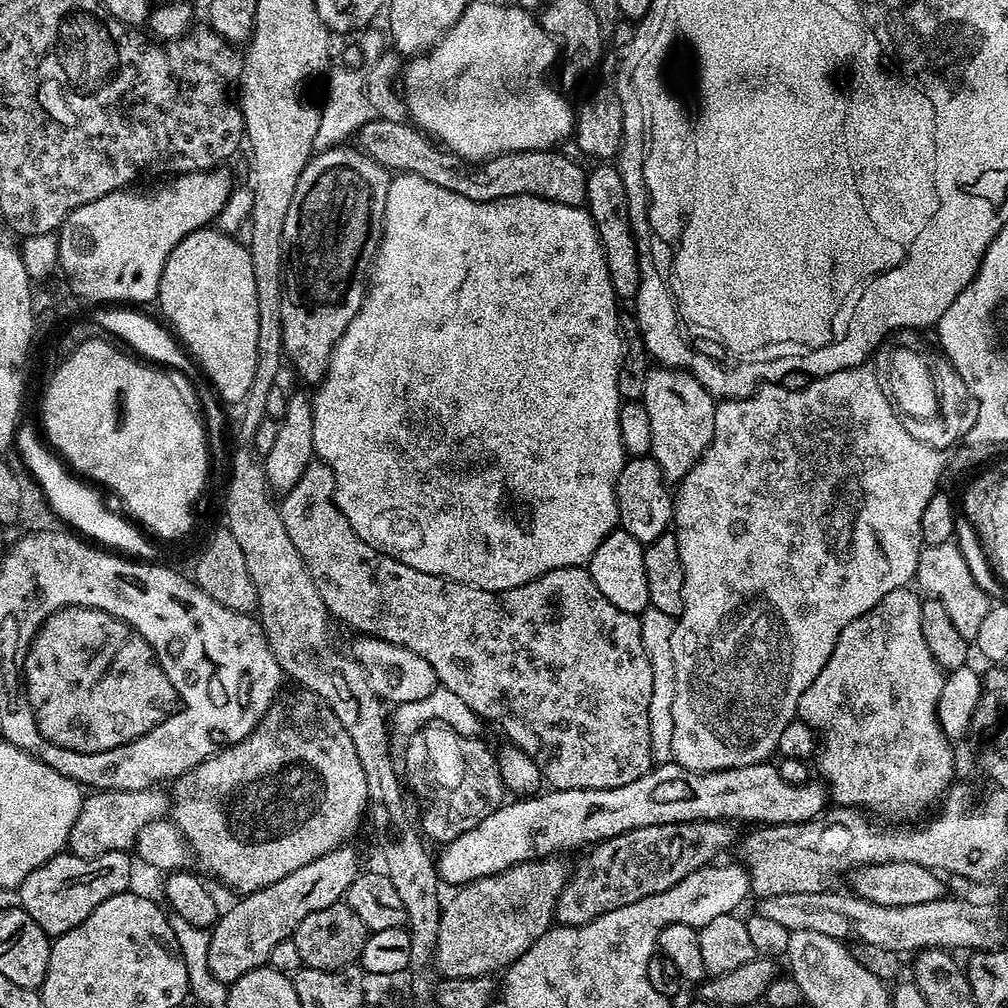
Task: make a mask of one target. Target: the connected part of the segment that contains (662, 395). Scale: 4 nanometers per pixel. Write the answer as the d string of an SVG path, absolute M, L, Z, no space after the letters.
M656 366L646 378L642 402L650 417L650 455L658 462L665 481L672 486L679 485L712 440L717 401L691 372Z

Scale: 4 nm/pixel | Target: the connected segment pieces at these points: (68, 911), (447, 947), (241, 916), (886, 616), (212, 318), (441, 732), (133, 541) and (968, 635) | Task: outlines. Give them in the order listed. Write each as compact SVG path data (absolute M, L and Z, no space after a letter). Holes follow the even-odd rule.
M127 851L98 854L98 858L78 858L71 854L61 854L50 858L45 864L38 866L38 870L30 870L30 874L26 874L26 878L18 889L19 907L24 908L26 914L30 914L30 918L34 918L34 922L38 922L38 926L42 926L42 930L50 938L66 934L66 930L74 930L78 922L90 918L92 911L102 906L106 898L114 898L128 891L132 859L133 857Z
M563 859L527 860L493 876L478 878L463 885L457 891L460 893L449 904L447 901L440 913L434 964L440 967L441 977L474 978L500 974L522 954L526 954L526 950L530 950L530 946L534 946L534 942L538 942L538 938L542 938L542 934L553 927L556 903L570 875L569 865L564 865L560 860Z
M341 846L322 854L322 858L314 858L314 862L306 862L306 866L298 866L294 874L286 874L286 878L270 886L241 895L240 901L229 912L227 909L209 931L210 974L224 985L230 986L235 980L242 978L242 974L250 974L250 970L265 967L270 953L274 951L274 946L278 946L278 942L289 939L298 922L306 918L306 914L314 914L314 910L326 910L326 906L339 904L347 897L350 882L354 882L361 868L360 860L356 857L352 846Z
M911 587L890 590L890 594L886 594L886 598L882 598L882 602L878 602L878 606L874 606L862 618L850 622L850 626L846 626L846 630L842 630L842 634L834 646L834 654L830 654L826 666L822 666L818 678L814 678L814 682L810 682L810 686L806 686L806 690L796 707L800 721L808 724L818 737L818 751L815 753L814 761L816 760L816 768L820 771L821 777L819 776L819 779L827 787L831 803L836 806L863 810L873 817L885 816L888 822L915 821L912 820L915 816L922 815L932 803L935 805L947 793L954 780L952 771L956 768L956 760L952 757L953 741L949 740L948 735L942 731L936 717L936 707L938 706L938 698L942 694L945 673L938 666L938 662L934 662L934 654L930 654L930 646L926 646L926 638L922 638L921 597L915 591L912 593L912 591ZM828 714L834 716L836 726L842 728L838 734L826 734L826 732L822 734L820 720L828 718Z
M216 226L186 234L170 250L170 258L166 258L159 304L164 311L163 319L190 353L199 371L208 375L209 382L221 396L219 399L225 405L243 402L250 382L254 382L258 337L254 266L250 266L247 247L240 245L235 235L219 232Z
M427 724L419 728L413 736L407 737L408 749L404 752L402 772L411 795L412 792L416 795L416 800L424 811L420 820L418 816L419 827L429 841L437 840L437 845L446 845L460 834L466 834L466 830L474 830L474 826L478 826L478 822L482 822L486 814L494 814L494 810L505 803L506 789L500 777L497 755L482 741L483 739L475 736L458 734L458 730L450 730L450 726L445 724Z
M28 415L21 419L20 427L16 430L14 444L17 449L20 447L20 456L28 463L27 471L40 485L48 502L48 507L65 525L73 524L73 526L68 526L75 529L77 533L83 534L85 537L93 536L93 538L88 538L107 546L109 549L119 550L132 558L152 558L157 555L152 546L148 546L148 542L144 542L128 524L124 524L122 520L104 512L106 510L108 484L104 484L102 480L100 482L92 480L92 478L82 476L82 474L80 474L80 478L64 478L60 466L38 446L36 436L34 436L34 420L30 419Z
M955 542L921 547L915 583L920 584L919 591L927 599L942 602L946 614L950 614L950 622L954 622L954 630L958 630L962 638L975 641L980 623L993 601L986 594L986 590L982 590L982 586L974 582L974 574L970 574L966 561L962 559L962 550L958 550Z

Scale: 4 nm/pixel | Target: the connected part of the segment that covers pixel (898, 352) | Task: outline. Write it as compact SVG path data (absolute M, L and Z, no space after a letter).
M901 330L886 338L886 346L880 346L878 349L886 350L886 360L884 360L884 364L882 364L882 372L878 372L878 370L876 370L876 367L874 367L874 359L872 358L865 360L860 364L860 367L862 367L865 371L872 373L872 398L874 398L874 396L880 396L880 398L884 400L884 404L886 404L888 412L892 414L892 418L896 420L896 424L898 424L898 426L900 426L900 428L908 434L908 440L914 440L914 442L922 444L924 448L932 450L932 452L934 452L934 454L938 454L938 456L949 456L950 454L942 454L942 452L948 452L947 450L942 450L942 448L946 449L946 446L950 446L955 449L957 445L959 445L961 441L967 437L968 432L972 429L974 422L976 421L976 400L969 393L966 382L962 382L962 378L954 370L954 366L948 361L948 357L936 350L933 350L933 352L923 352L924 344L916 336L919 335L917 335L915 331Z

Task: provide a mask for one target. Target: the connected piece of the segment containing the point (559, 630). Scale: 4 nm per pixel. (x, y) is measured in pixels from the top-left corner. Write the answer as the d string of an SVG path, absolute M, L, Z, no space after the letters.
M319 462L309 464L308 469L302 474L302 478L298 478L298 482L294 482L291 490L283 493L282 499L279 501L278 507L280 510L280 517L282 518L282 526L286 526L286 534L290 534L290 542L294 542L294 550L298 550L298 554L302 554L302 562L306 566L306 570L310 574L310 578L314 578L314 586L318 586L318 594L322 594L322 602L328 607L329 613L333 617L336 616L344 624L349 624L353 628L353 633L363 634L365 636L376 636L379 640L385 640L391 644L400 644L406 650L414 650L414 654L418 654L422 658L426 658L426 662L430 662L430 666L434 666L434 674L437 681L446 690L454 690L454 694L458 694L458 698L462 698L462 702L466 702L466 706L470 706L470 710L474 710L480 715L481 720L487 722L489 725L497 724L506 735L509 736L511 743L515 747L520 748L531 758L540 771L541 777L545 781L552 783L549 784L553 789L561 788L562 790L610 790L618 786L626 786L626 782L638 782L638 778L642 778L642 774L652 771L654 761L652 759L652 743L650 742L650 694L654 690L654 670L650 666L650 658L646 654L646 646L642 642L642 630L640 629L639 615L631 612L623 612L618 610L618 606L614 606L614 602L606 602L606 598L602 595L602 590L598 590L598 586L594 586L594 578L590 578L587 567L581 566L578 568L559 568L558 570L550 570L546 574L542 574L538 578L534 578L530 582L526 582L517 588L511 588L505 592L487 592L481 588L475 588L469 584L463 584L457 580L447 580L445 576L435 576L434 574L426 574L422 570L414 570L410 566L406 566L402 562L398 562L394 558L390 558L386 554L382 554L378 550L374 550L374 546L370 546L366 542L362 542L362 538L358 538L358 534L354 534L354 530L350 526L350 522L346 518L346 514L342 514L342 510L338 510L335 500L332 495L334 494L334 474L326 465Z

